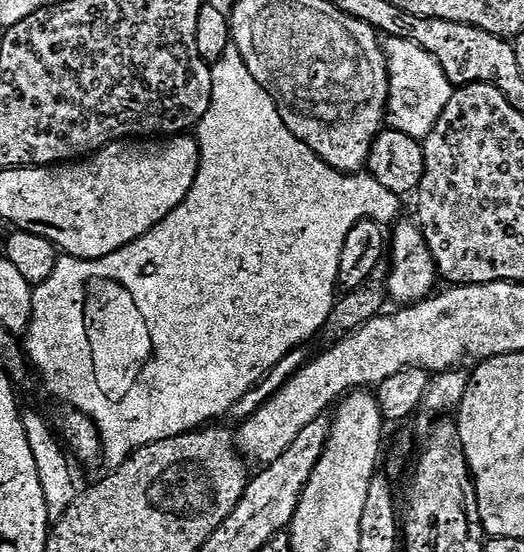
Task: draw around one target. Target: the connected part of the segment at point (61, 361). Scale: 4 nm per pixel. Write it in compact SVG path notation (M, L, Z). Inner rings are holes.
M231 48L223 55L217 62L212 63L213 72L213 91L211 92L211 104L207 108L207 116L203 116L203 120L195 128L195 137L199 148L201 149L201 163L199 164L199 172L195 176L195 184L191 184L191 192L187 192L187 196L179 204L179 208L175 208L169 215L163 219L155 228L151 228L151 232L147 232L139 240L135 240L131 244L127 244L122 250L111 252L102 258L71 258L68 256L58 257L55 264L55 272L51 272L51 276L43 283L43 285L36 287L33 291L33 318L29 322L29 329L23 335L23 349L31 363L32 369L41 373L41 378L45 381L45 386L58 398L61 402L66 402L66 407L74 410L81 410L89 417L92 422L97 426L97 431L101 433L101 445L103 447L103 458L107 463L110 462L110 467L116 468L135 453L139 448L143 448L147 444L155 444L159 440L167 440L174 438L180 434L187 434L190 430L196 430L204 427L212 418L217 418L228 415L231 407L239 400L239 396L243 396L243 392L247 392L253 387L260 384L261 381L267 377L268 373L288 353L292 352L297 347L304 347L308 338L317 338L321 330L325 326L327 316L331 316L331 308L333 303L339 297L339 287L337 284L337 277L339 276L339 256L343 252L343 240L347 240L347 232L351 232L351 228L355 228L357 222L364 222L372 220L382 224L393 224L398 221L399 215L397 213L401 210L402 199L400 195L395 192L387 192L380 188L372 188L373 190L329 190L333 186L333 182L329 178L337 178L339 171L331 168L324 162L324 160L314 152L311 148L307 148L307 144L303 144L303 140L299 140L291 132L291 128L287 128L287 124L283 124L283 116L279 112L277 102L268 92L259 84L259 80L255 80L255 76L251 76L251 72L247 68L247 64L243 64L243 56L239 56L239 52L235 48ZM265 178L293 178L289 182L290 190L265 190ZM81 362L89 362L89 374L93 377L93 382L97 385L97 390L105 398L81 398Z

